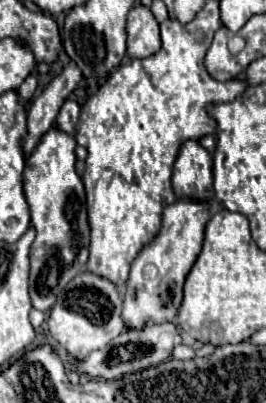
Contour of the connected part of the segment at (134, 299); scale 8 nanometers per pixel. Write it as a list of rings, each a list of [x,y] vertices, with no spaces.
[[[182,198],[164,208],[160,234],[146,248],[142,248],[138,258],[132,262],[122,310],[126,326],[146,326],[146,322],[170,322],[176,318],[178,306],[182,302],[182,286],[186,274],[190,272],[192,264],[200,254],[204,226],[208,218],[210,218],[208,200]]]

